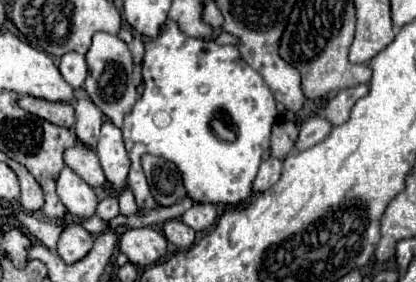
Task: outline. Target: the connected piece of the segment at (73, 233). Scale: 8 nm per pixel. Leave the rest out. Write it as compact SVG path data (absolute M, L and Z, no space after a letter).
M70 224L64 228L62 238L58 240L58 254L66 264L72 264L88 254L92 248L92 234L84 230L80 224Z

